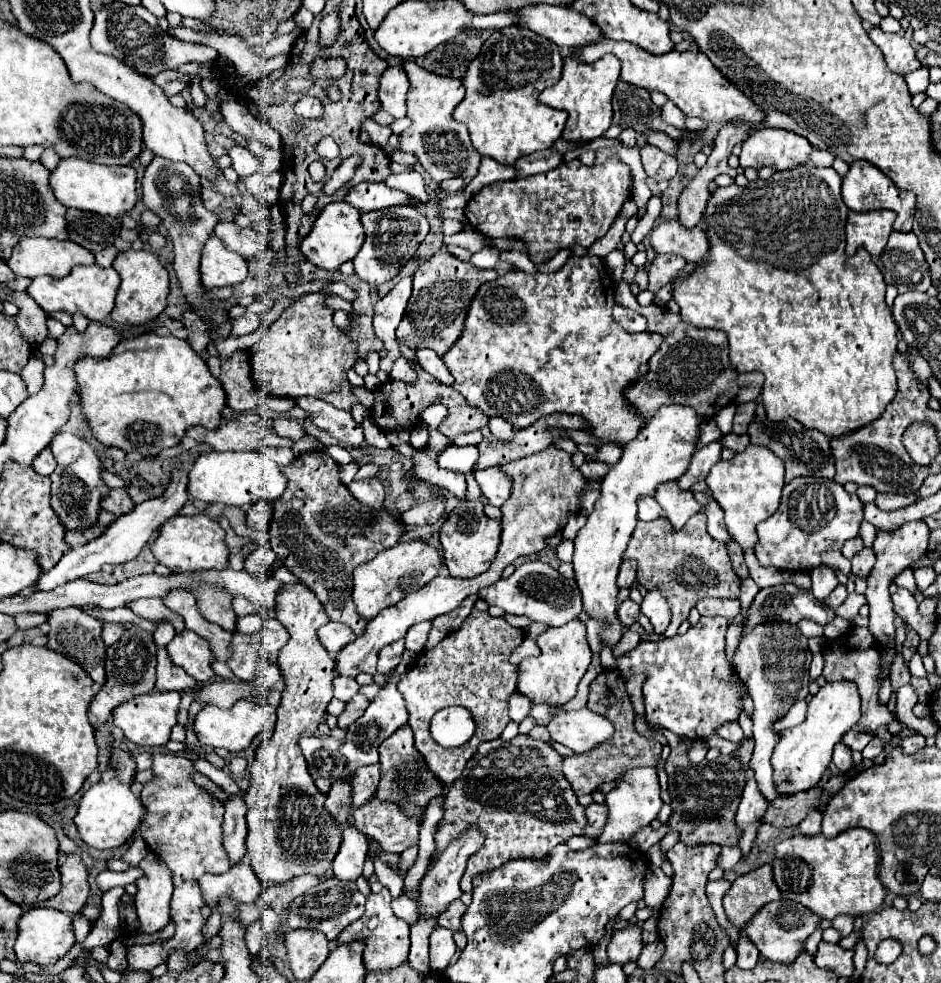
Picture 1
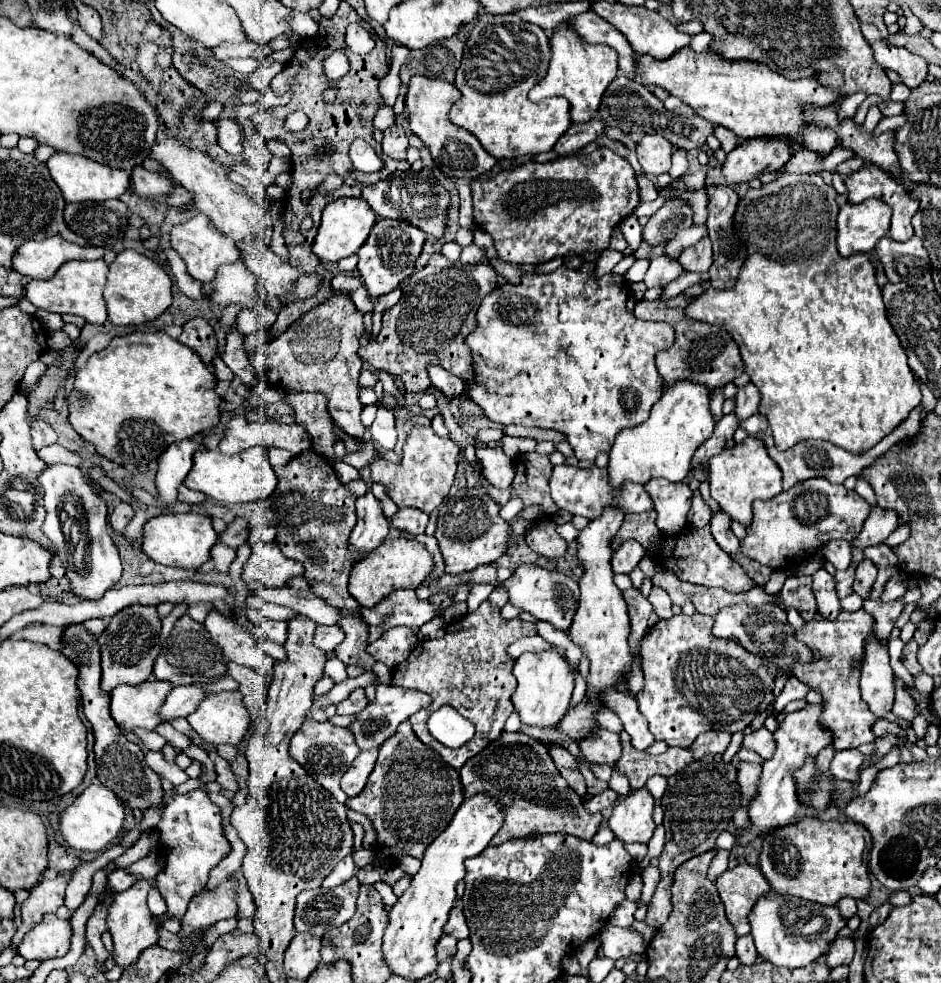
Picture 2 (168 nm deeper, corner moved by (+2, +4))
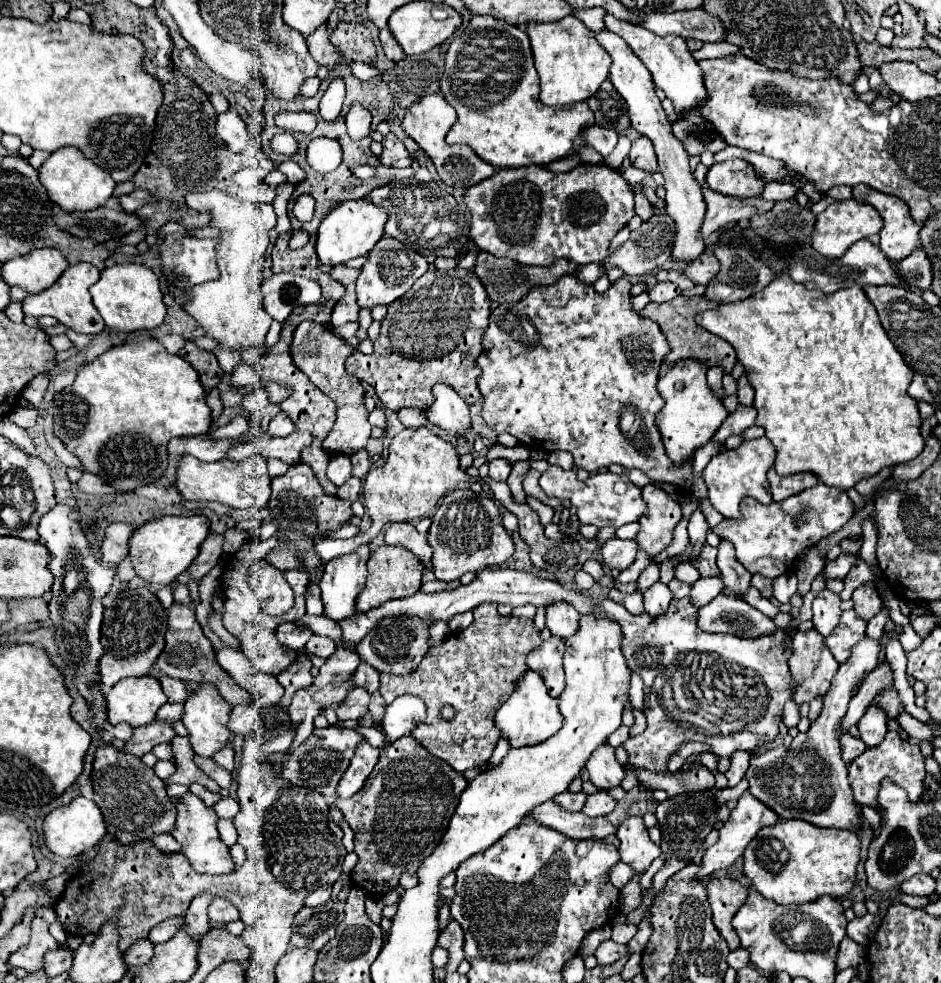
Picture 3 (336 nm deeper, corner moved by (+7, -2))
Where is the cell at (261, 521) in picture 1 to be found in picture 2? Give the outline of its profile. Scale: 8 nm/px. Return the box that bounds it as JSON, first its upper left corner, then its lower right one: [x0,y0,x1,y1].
[219,518,248,549]

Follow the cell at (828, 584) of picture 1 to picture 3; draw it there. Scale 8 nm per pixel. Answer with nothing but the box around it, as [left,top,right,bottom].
[812,588,840,636]

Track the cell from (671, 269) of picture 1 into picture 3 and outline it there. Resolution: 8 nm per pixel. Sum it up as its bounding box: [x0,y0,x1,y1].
[700,182,774,238]

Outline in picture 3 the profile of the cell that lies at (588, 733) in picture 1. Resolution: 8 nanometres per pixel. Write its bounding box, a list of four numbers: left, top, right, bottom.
[586,744,624,790]

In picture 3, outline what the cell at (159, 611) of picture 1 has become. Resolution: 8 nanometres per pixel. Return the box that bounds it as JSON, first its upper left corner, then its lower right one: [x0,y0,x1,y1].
[208,611,239,648]

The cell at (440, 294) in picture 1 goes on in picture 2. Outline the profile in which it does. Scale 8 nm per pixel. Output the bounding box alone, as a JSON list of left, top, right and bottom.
[357,254,497,394]

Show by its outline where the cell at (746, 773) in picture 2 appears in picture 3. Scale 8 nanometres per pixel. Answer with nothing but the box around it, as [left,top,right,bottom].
[726,752,750,788]

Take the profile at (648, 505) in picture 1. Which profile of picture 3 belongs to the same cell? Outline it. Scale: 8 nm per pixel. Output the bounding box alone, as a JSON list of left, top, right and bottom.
[540,466,646,528]

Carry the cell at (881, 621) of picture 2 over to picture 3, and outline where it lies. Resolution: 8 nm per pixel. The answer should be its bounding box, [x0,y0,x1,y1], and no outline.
[746,638,880,830]

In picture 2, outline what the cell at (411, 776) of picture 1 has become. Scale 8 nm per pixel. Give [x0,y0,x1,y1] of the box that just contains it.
[345,722,463,858]

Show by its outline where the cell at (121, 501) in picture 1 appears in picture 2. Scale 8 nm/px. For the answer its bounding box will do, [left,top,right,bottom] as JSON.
[109,502,135,536]

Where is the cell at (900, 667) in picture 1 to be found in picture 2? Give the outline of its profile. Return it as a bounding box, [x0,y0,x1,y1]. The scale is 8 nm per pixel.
[893,678,919,722]

